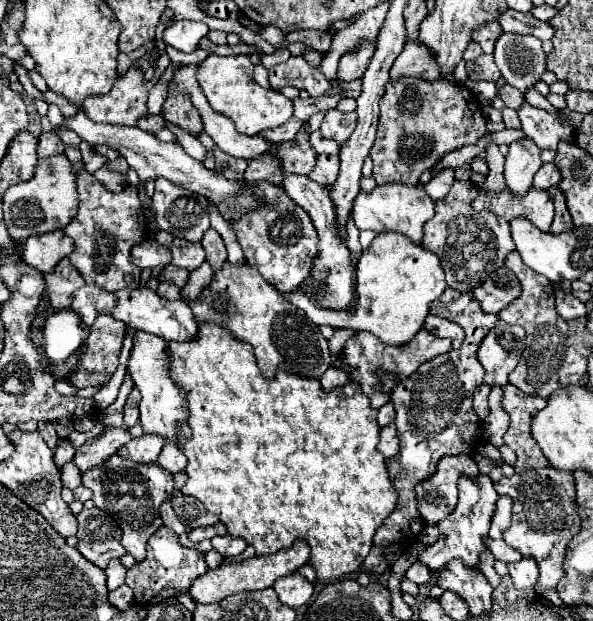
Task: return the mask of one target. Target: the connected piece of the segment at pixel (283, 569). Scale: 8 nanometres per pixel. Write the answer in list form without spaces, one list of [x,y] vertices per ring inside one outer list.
[[[295,541],[293,547],[281,549],[275,555],[263,555],[263,557],[251,557],[241,563],[231,563],[231,565],[221,565],[217,569],[209,569],[205,575],[195,579],[195,583],[189,587],[189,597],[195,603],[219,603],[229,595],[243,593],[243,591],[261,591],[271,587],[277,579],[295,573],[301,565],[305,565],[309,559],[309,547],[305,541]]]

